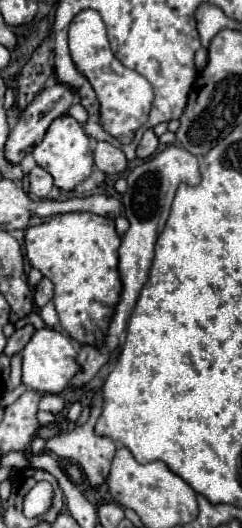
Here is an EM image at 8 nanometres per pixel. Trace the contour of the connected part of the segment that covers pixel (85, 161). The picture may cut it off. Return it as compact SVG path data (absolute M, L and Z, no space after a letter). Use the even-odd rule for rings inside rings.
M63 115L51 123L51 127L45 133L45 139L35 147L33 157L39 167L51 173L51 177L55 179L55 187L63 191L71 191L77 183L85 181L93 169L93 155L87 143L87 135L71 115Z

